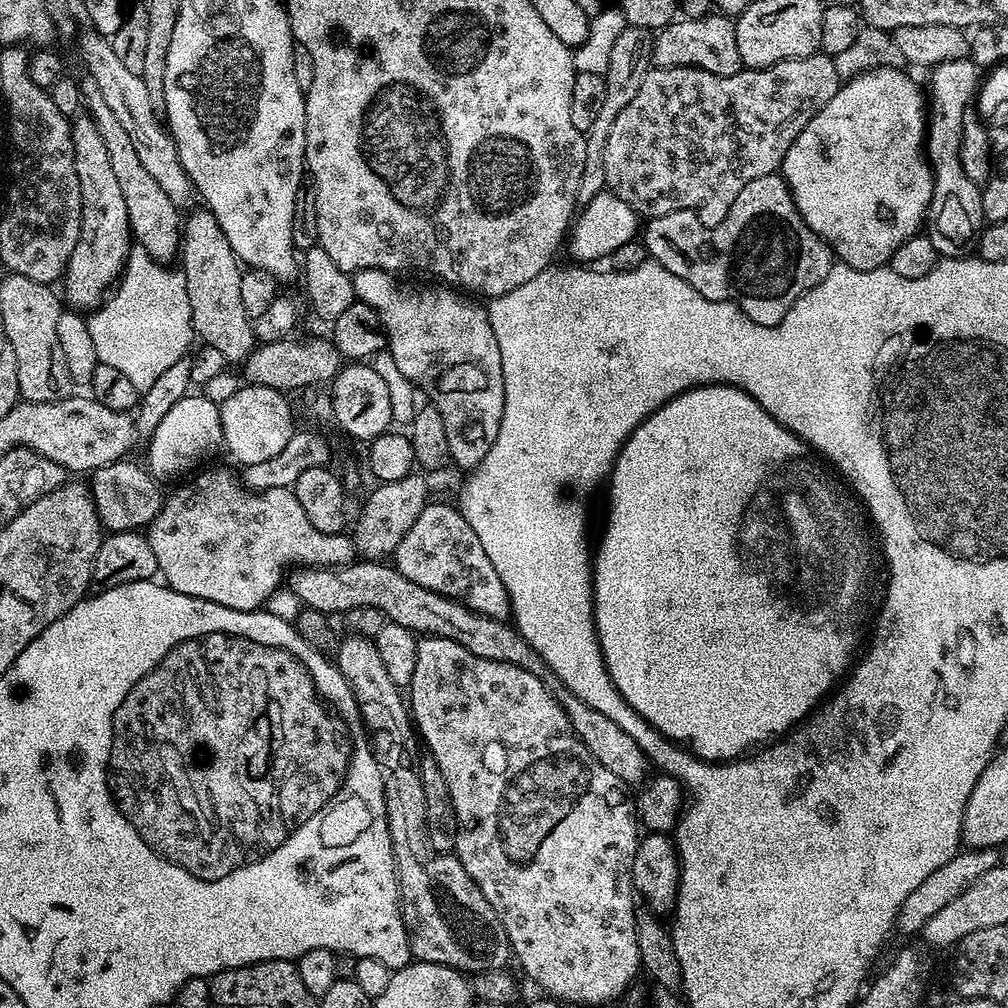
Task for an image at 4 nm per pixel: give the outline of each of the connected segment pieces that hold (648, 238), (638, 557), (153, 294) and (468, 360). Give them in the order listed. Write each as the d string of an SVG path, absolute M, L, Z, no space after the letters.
M780 174L754 178L754 182L749 182L738 193L738 198L734 198L734 206L730 206L726 218L722 218L718 226L708 228L695 212L678 210L649 219L642 228L642 243L651 259L666 266L670 274L678 274L682 282L690 282L698 294L711 300L731 300L754 322L771 328L786 318L798 297L826 278L834 263L832 249L821 236L810 230L810 226L806 226L802 214L796 209L792 192Z
M722 384L693 388L692 391L683 392L670 402L666 402L653 416L647 416L632 431L630 438L622 446L615 464L612 465L610 479L606 484L606 489L608 488L608 521L604 524L604 537L600 540L600 549L597 552L595 549L594 567L592 569L592 608L596 611L598 652L604 661L606 675L612 680L628 708L639 716L641 720L649 723L652 728L657 728L664 735L665 740L671 740L683 746L691 755L699 756L701 760L731 762L743 757L747 753L744 752L747 748L753 747L752 749L755 749L757 746L760 746L755 746L755 744L760 744L763 740L770 739L769 741L771 741L773 738L783 737L789 730L795 729L837 687L838 681L849 671L850 665L857 655L856 647L860 643L862 643L861 645L865 643L866 632L864 636L864 627L867 624L869 627L873 623L874 617L878 612L877 601L872 601L872 575L876 572L878 544L874 539L873 529L870 527L870 517L867 511L862 510L861 501L853 495L849 485L835 471L832 471L832 473L827 472L827 470L832 471L817 459L813 449L805 444L799 436L793 434L789 428L782 427L773 416L766 414L764 407L754 397L748 395L747 392L739 387Z
M133 247L114 291L87 317L97 361L116 367L141 390L152 386L174 362L187 357L193 347L186 278L183 271L173 268L146 254L144 248Z
M371 268L355 273L352 285L357 301L369 304L380 315L386 350L393 356L398 370L421 393L424 391L428 395L427 403L434 405L438 414L442 414L442 422L446 422L446 439L450 441L452 464L465 470L474 469L486 454L490 454L490 446L494 446L494 438L498 438L504 409L502 354L498 354L498 338L494 338L494 330L488 321L488 309L483 303L448 286L415 288L412 284L399 284L396 280L399 279L391 272Z

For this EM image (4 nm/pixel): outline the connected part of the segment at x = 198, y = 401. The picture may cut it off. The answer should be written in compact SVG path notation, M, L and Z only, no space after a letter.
M187 394L167 411L158 428L154 430L152 439L147 441L146 467L157 478L172 476L175 472L191 473L203 465L200 463L207 456L214 455L218 450L220 452L223 443L220 405L210 402L203 394Z

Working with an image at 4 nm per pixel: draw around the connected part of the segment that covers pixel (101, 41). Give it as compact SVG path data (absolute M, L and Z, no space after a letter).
M87 35L79 37L79 40L81 39L80 52L84 55L85 66L88 67L87 75L96 79L98 90L102 90L102 98L106 101L106 106L110 106L114 118L118 118L118 123L126 130L130 142L134 142L134 150L137 152L139 160L142 161L142 167L158 181L158 186L162 186L162 190L166 190L166 195L170 198L170 202L174 202L176 208L191 209L193 207L192 199L195 201L198 193L192 187L192 180L186 174L186 170L178 158L178 150L176 143L172 140L171 132L162 123L158 109L150 102L150 94L146 91L146 82L142 82L138 72L129 70L123 65L122 58L118 58L118 54L114 54L114 46L109 37Z

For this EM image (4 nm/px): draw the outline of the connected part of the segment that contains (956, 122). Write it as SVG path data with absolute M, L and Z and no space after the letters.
M970 58L942 62L931 69L926 84L926 159L934 173L932 197L926 217L926 234L944 258L971 256L986 221L982 214L981 185L966 178L960 151L964 141L966 110L973 107L982 72Z

